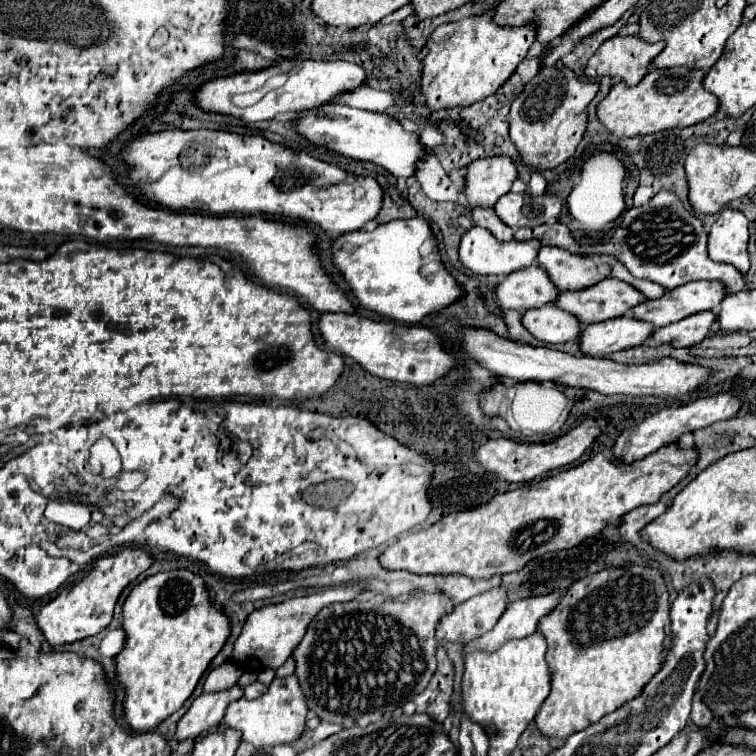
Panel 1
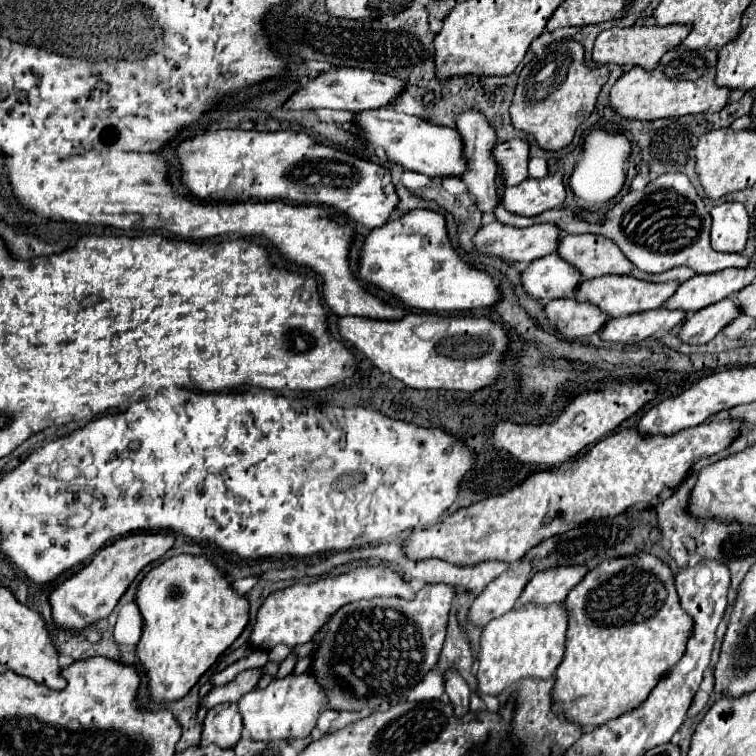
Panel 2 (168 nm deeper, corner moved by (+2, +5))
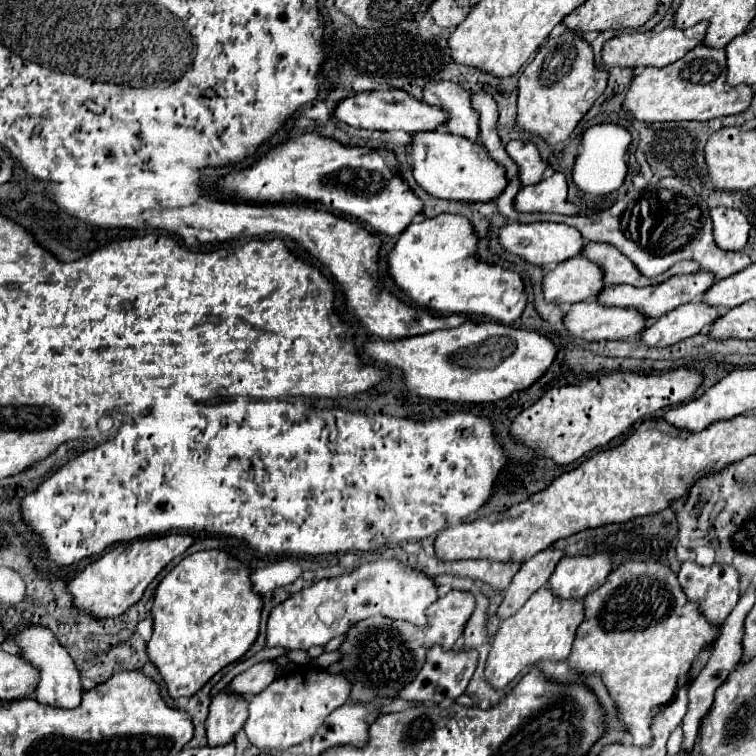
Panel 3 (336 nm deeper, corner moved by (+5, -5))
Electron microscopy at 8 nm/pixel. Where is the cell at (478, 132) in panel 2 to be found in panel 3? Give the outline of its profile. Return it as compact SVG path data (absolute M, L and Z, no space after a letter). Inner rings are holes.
M438 82L432 86L426 86L424 90L424 102L430 106L436 106L448 114L448 122L442 126L450 134L464 136L472 142L480 142L480 114L472 106L472 94L468 96L466 90L462 90L458 84L452 82Z

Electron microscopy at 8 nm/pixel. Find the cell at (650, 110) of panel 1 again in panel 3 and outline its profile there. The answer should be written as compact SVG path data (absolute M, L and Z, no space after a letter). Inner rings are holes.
M696 46L680 60L664 68L644 68L638 74L624 98L624 108L642 122L668 122L668 120L712 120L744 112L750 106L754 92L750 86L730 88L726 84L726 58L724 50L708 50Z

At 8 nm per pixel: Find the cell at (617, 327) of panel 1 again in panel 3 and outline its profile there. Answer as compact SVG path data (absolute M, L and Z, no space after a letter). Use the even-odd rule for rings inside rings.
M694 300L648 324L638 338L646 346L672 346L698 334L704 326L710 326L718 314L718 308L706 306L702 300Z

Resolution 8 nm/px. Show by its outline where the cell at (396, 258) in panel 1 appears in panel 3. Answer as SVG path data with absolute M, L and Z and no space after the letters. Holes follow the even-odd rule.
M440 214L412 222L396 240L388 258L388 276L412 300L438 316L486 316L494 322L512 324L520 318L526 296L520 276L500 266L488 266L476 258L476 234L468 218Z

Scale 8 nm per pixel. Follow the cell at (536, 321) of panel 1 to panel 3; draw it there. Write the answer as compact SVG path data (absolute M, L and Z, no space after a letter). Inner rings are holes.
M594 300L572 304L562 322L570 336L586 342L632 338L646 326L644 316L636 310L606 308Z

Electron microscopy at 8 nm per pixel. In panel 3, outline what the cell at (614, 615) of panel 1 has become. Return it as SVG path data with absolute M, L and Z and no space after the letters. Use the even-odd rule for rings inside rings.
M624 562L624 564L620 564L616 570L612 570L612 574L606 578L606 582L604 582L598 590L590 592L590 594L584 598L584 622L582 622L582 624L578 626L578 630L576 630L576 638L574 638L574 644L572 644L572 652L570 652L570 656L568 656L568 666L570 666L574 672L578 672L580 676L586 676L586 674L600 676L602 682L604 682L604 686L606 686L606 690L608 690L608 694L610 694L610 696L614 698L614 702L616 702L618 720L620 720L620 724L624 726L624 730L632 736L632 742L634 742L636 746L648 746L650 736L652 736L652 734L650 734L650 722L652 722L656 710L660 710L660 706L666 706L666 704L674 698L676 688L678 688L678 680L680 680L680 686L686 684L686 680L688 680L688 668L690 668L692 660L694 660L696 654L698 654L706 644L710 644L716 636L718 636L718 632L698 614L698 606L692 604L692 602L688 602L688 600L684 598L684 592L682 592L682 588L680 588L680 584L678 584L678 578L676 578L676 574L674 574L668 566L664 566L664 564L660 564L660 562Z

